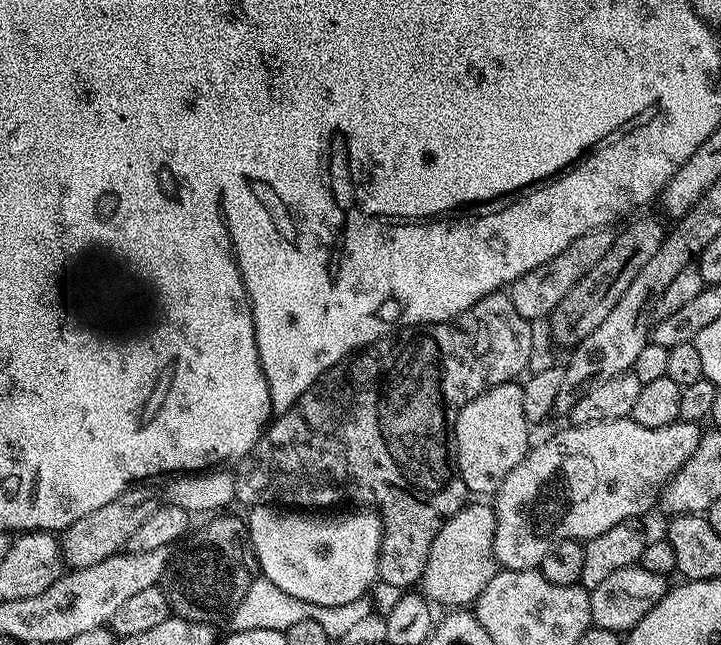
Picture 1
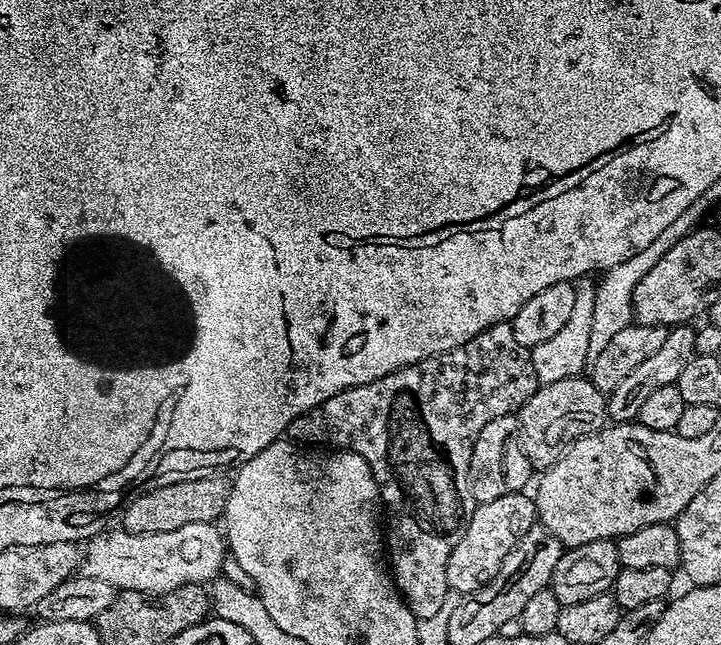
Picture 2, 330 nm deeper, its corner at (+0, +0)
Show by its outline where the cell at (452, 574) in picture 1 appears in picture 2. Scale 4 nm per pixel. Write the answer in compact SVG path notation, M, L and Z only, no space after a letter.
M524 492L506 494L506 498L494 498L494 502L476 504L462 538L458 538L458 546L454 546L450 554L450 562L446 562L446 582L449 589L467 594L477 592L482 586L489 584L494 574L498 574L506 554L510 554L521 536L532 531L537 520L536 501Z

